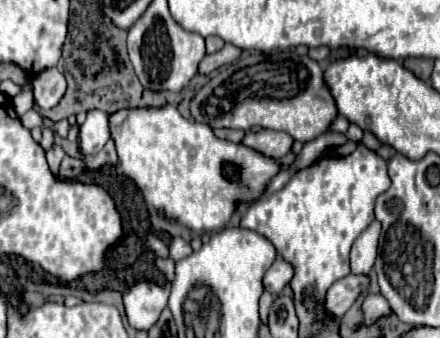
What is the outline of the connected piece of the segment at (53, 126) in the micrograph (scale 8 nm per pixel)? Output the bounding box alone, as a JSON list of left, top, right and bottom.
[43,119,71,138]

